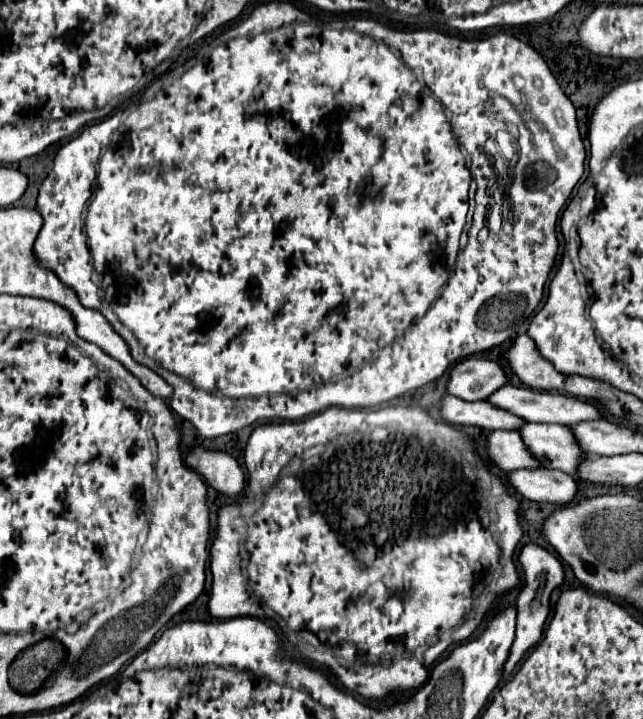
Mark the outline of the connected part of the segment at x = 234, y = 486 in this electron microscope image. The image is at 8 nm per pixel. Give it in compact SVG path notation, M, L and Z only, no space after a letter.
M193 448L187 454L187 466L195 468L221 494L237 496L245 486L245 474L239 462L227 452Z

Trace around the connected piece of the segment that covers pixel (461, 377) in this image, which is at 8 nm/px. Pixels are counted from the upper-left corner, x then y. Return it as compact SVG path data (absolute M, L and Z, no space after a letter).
M469 358L453 368L447 392L461 400L487 400L505 384L509 384L509 376L499 362Z

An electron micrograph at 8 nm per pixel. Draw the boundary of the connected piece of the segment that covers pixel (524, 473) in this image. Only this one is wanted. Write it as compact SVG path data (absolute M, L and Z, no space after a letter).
M515 470L509 474L509 482L529 500L567 506L577 494L577 480L561 470Z

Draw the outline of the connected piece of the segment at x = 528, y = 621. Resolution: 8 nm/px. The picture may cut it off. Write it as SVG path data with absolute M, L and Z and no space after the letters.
M537 544L523 546L523 550L519 554L519 562L525 572L525 582L523 582L523 588L519 590L519 598L517 598L517 636L515 636L509 660L505 662L503 678L507 678L511 674L511 670L515 668L515 664L521 660L521 656L541 640L543 626L549 616L549 596L555 588L559 588L563 584L563 578L565 578L565 570L563 570L563 564L559 562L559 558Z

